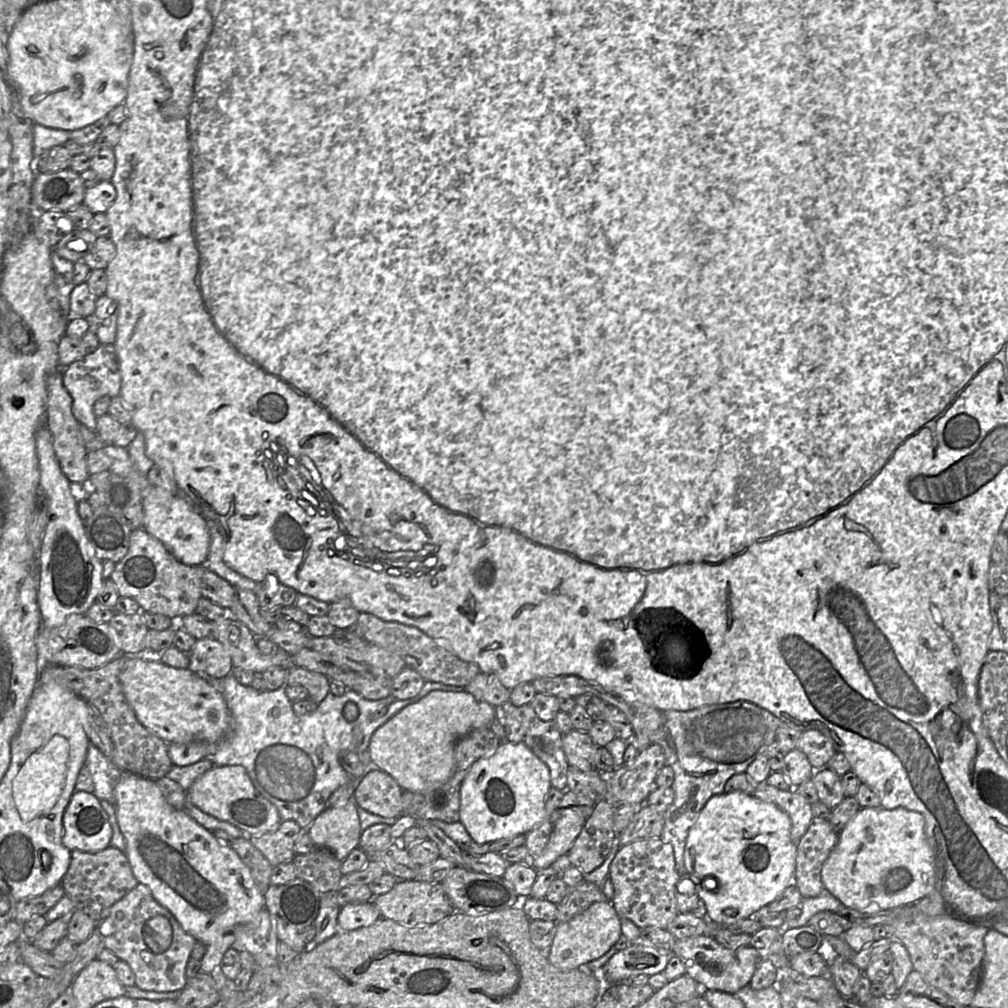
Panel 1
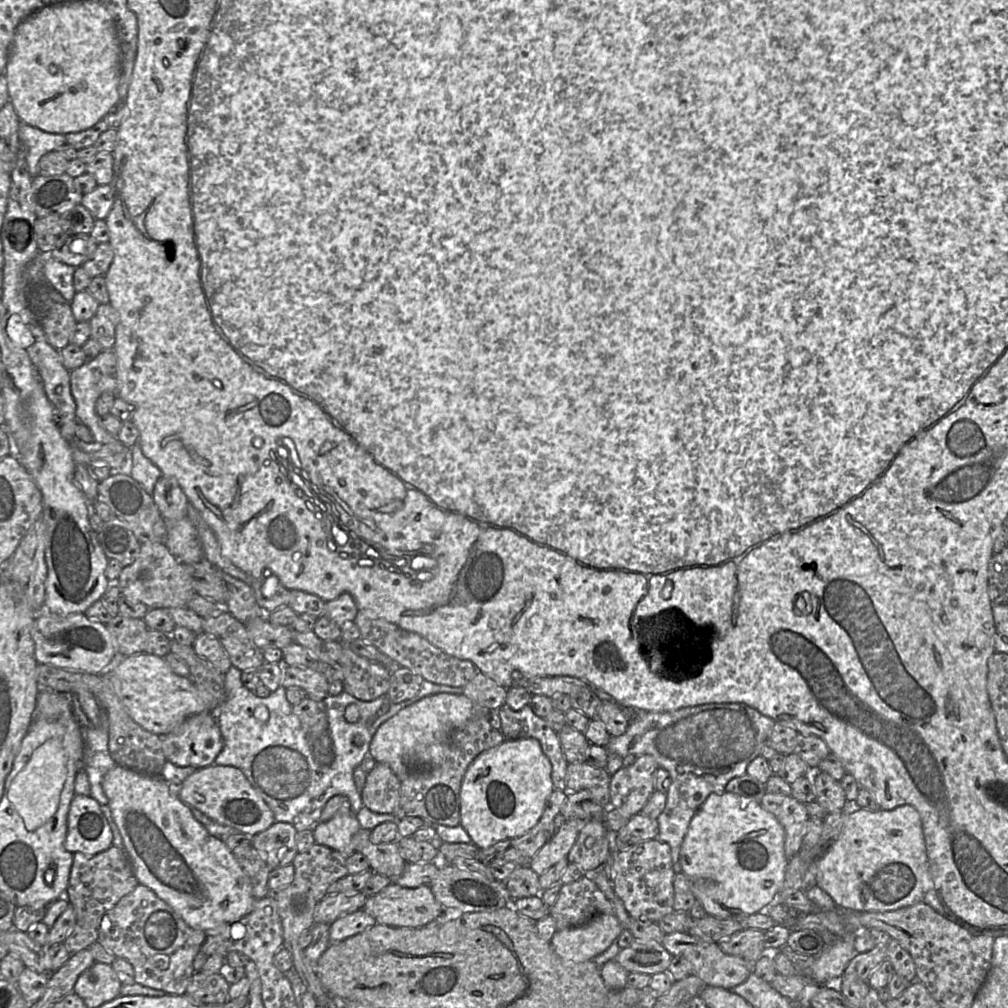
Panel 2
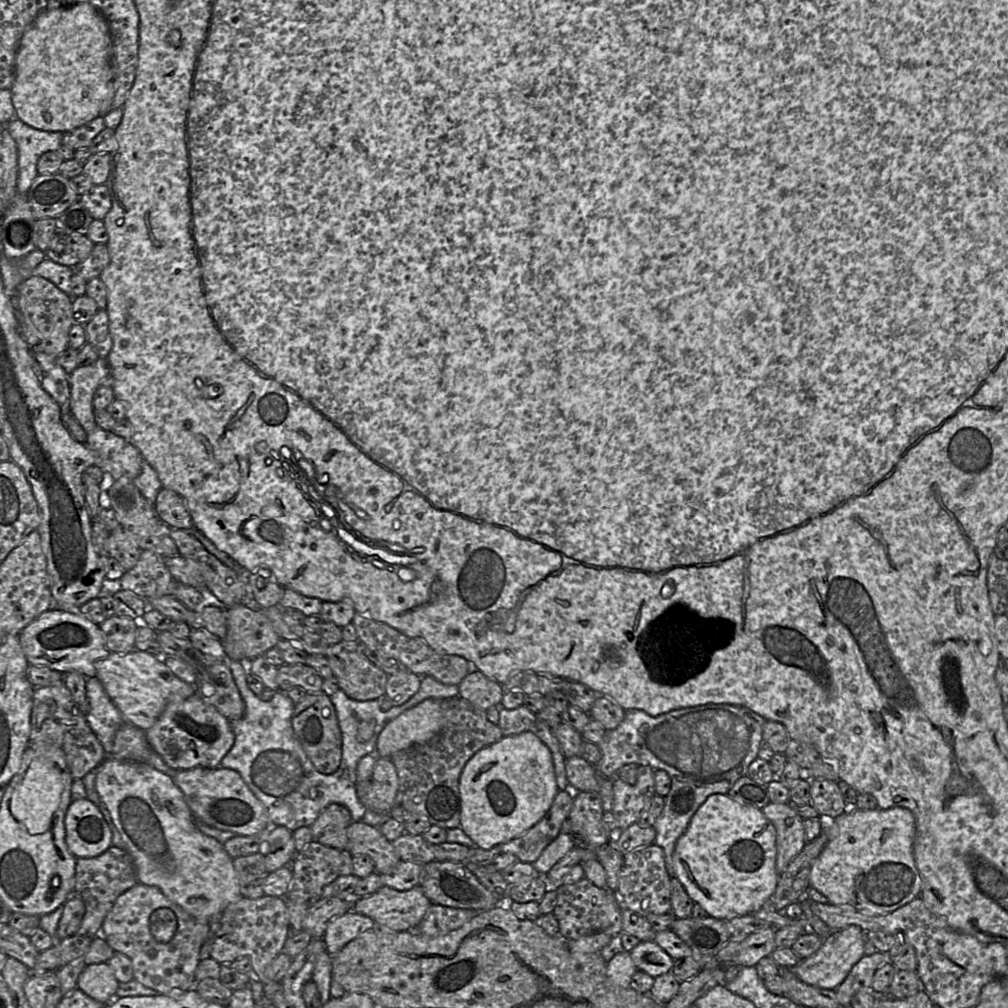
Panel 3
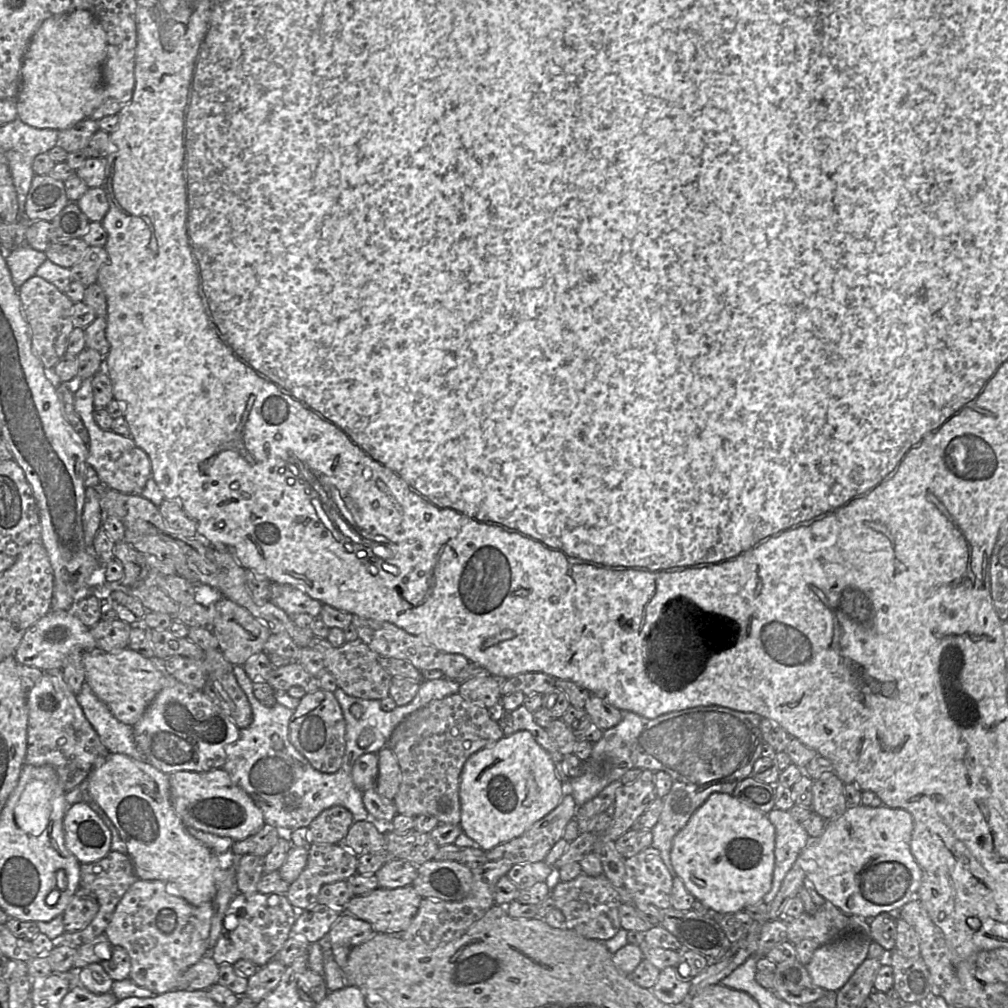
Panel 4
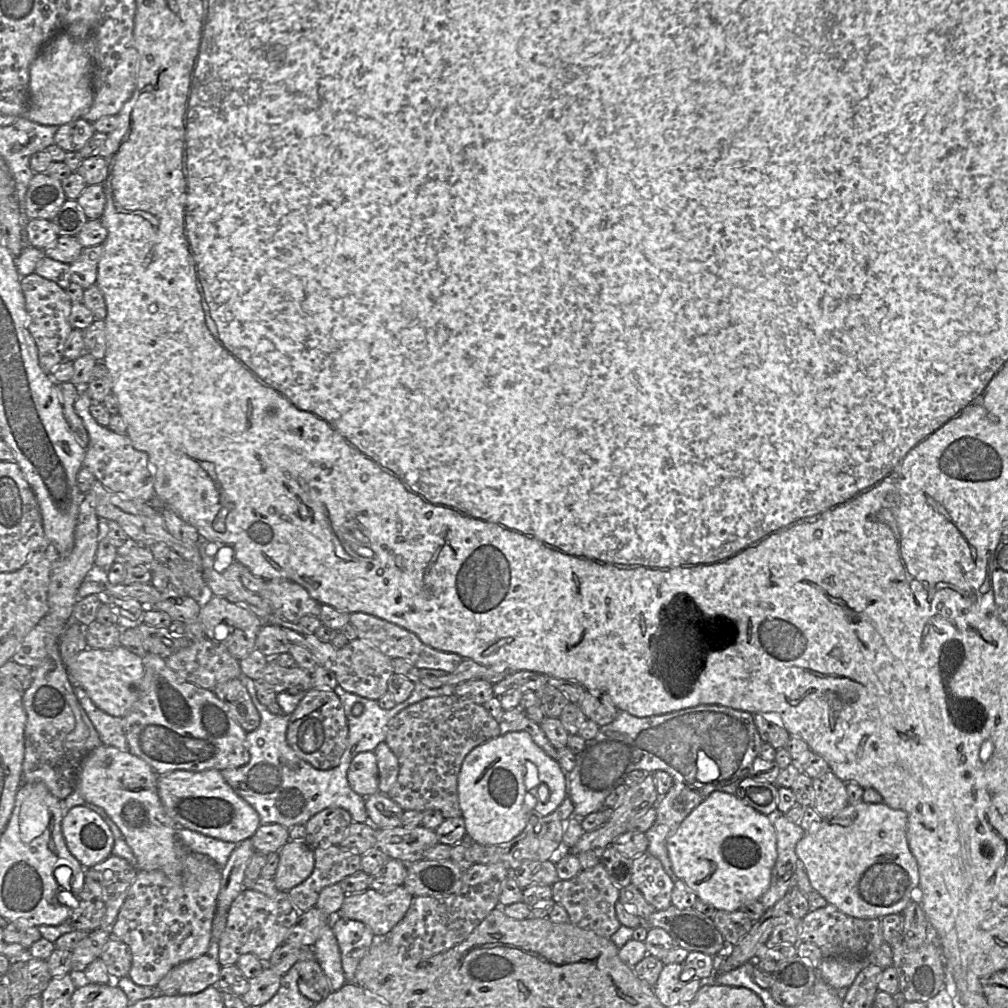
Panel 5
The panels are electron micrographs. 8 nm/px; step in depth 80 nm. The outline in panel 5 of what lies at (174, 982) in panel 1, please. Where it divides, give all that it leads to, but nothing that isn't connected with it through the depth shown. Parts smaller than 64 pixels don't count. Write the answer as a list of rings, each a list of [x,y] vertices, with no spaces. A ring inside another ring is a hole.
[[[185,852],[182,854],[180,876],[167,876],[161,870],[138,870],[126,899],[110,928],[111,935],[129,946],[132,964],[128,977],[139,986],[155,988],[160,980],[176,965],[209,954],[217,959],[217,943],[212,938],[213,918],[221,883],[221,867],[208,856]]]

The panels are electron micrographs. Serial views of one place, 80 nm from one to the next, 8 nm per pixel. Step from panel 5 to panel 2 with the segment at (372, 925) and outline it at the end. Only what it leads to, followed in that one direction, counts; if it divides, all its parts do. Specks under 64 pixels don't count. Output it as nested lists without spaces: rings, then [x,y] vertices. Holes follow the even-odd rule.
[[[394,883],[368,897],[362,909],[378,924],[411,928],[426,926],[445,910],[429,885],[406,888]]]

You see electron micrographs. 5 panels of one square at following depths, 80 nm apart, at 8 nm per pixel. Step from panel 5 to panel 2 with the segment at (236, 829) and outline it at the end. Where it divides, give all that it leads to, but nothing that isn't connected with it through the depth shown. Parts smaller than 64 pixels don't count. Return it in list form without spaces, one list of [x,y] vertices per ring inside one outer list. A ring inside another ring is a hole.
[[[211,765],[197,768],[177,787],[176,794],[189,807],[194,807],[218,824],[236,828],[245,835],[254,836],[275,822],[270,807],[243,772],[234,766]]]

